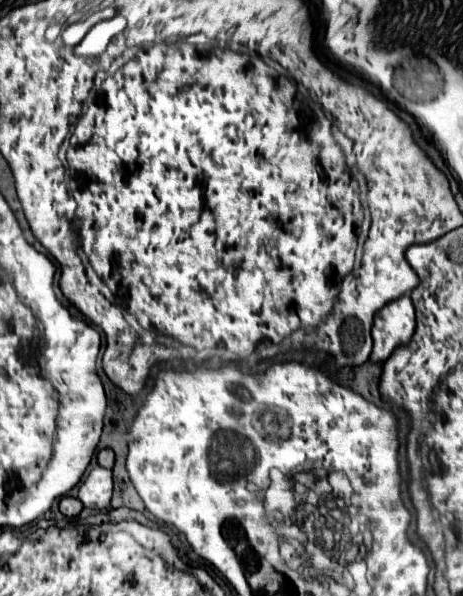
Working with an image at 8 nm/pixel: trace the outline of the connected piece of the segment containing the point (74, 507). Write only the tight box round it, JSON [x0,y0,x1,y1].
[59,496,83,516]

